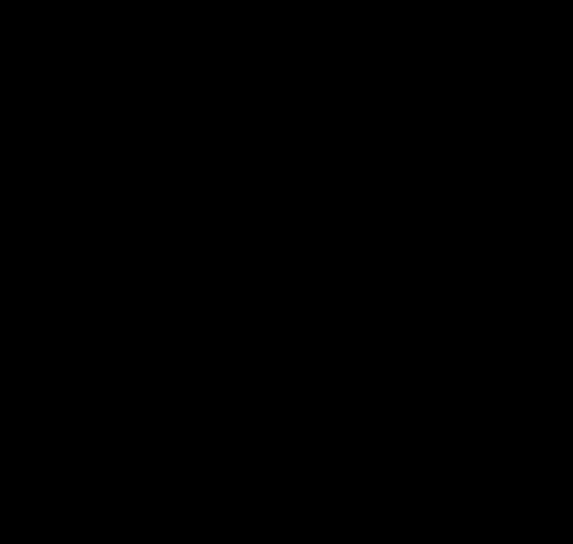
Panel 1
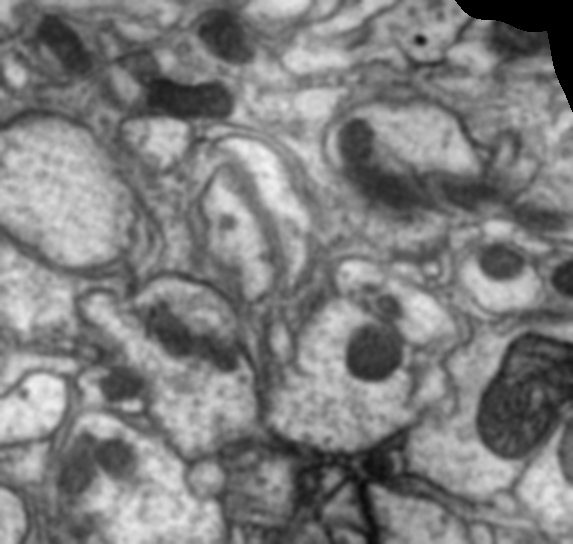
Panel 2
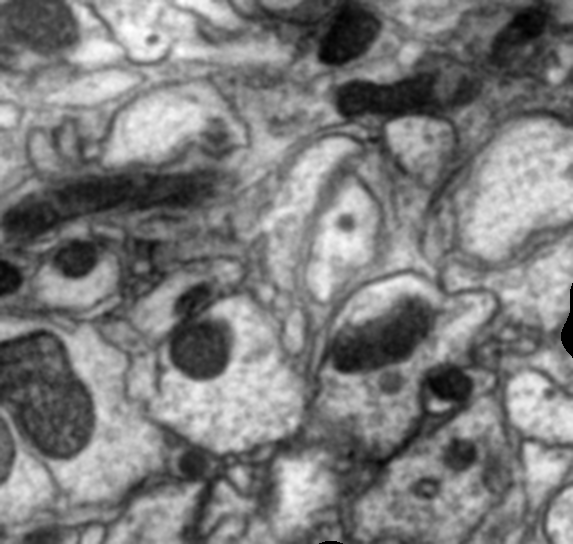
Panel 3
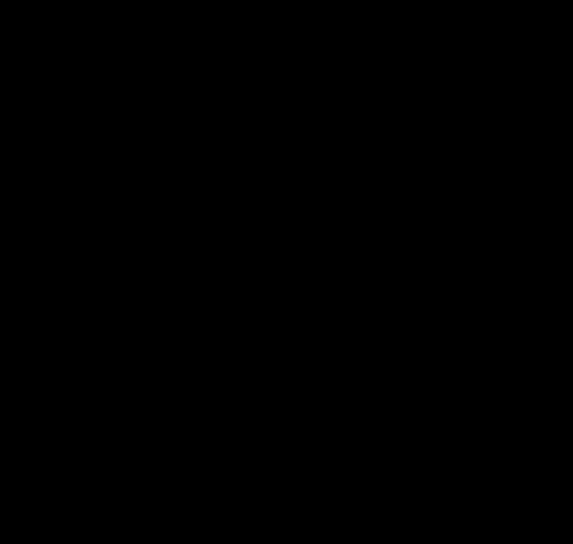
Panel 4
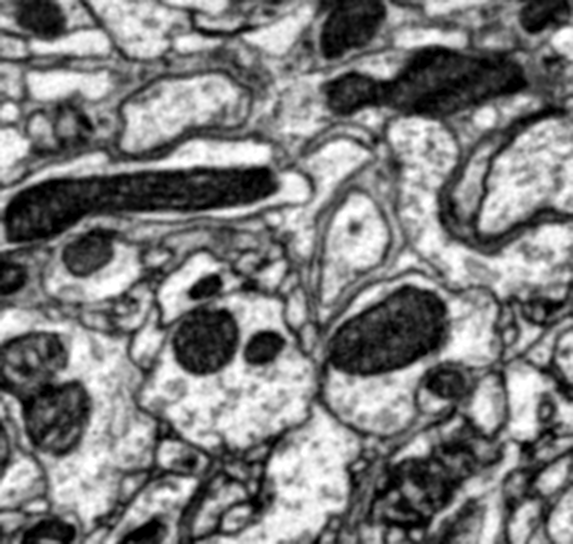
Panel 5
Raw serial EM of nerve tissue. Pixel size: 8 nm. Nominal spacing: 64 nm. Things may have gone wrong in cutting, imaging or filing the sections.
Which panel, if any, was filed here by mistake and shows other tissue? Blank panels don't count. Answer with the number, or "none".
none

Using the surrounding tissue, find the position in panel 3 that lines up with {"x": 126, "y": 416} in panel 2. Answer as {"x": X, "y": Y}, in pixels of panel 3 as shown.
{"x": 446, "y": 416}

